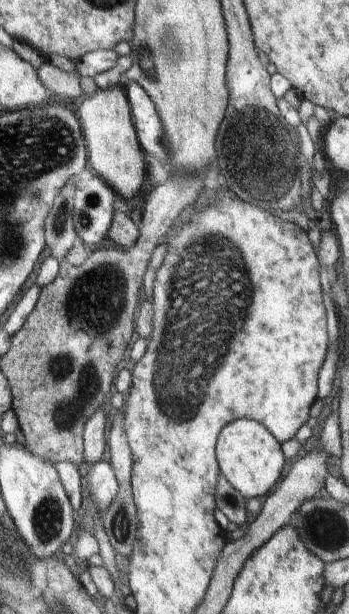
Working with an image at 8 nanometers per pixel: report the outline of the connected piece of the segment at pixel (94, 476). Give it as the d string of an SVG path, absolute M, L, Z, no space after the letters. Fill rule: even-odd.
M97 463L91 467L86 478L95 507L105 512L115 502L115 497L121 490L115 467L111 463Z

